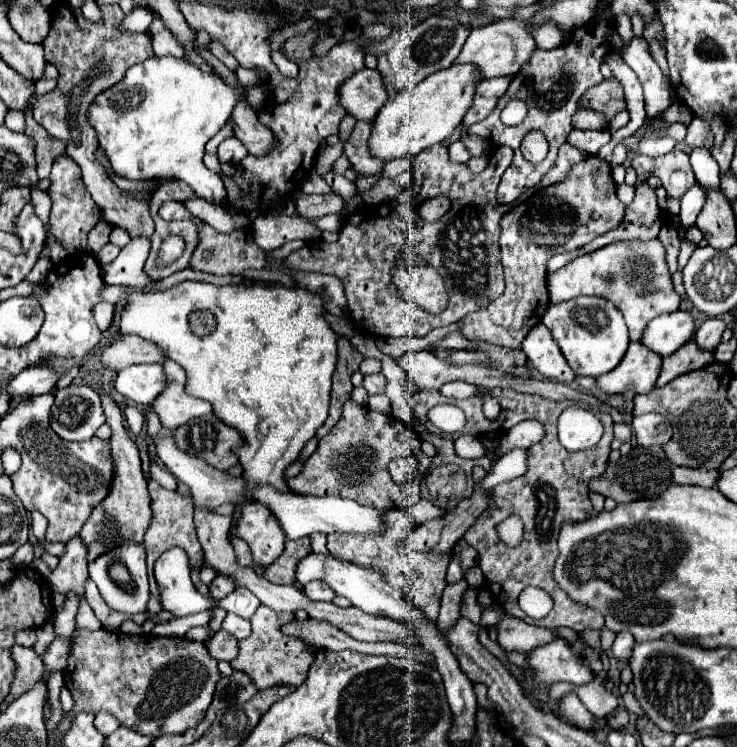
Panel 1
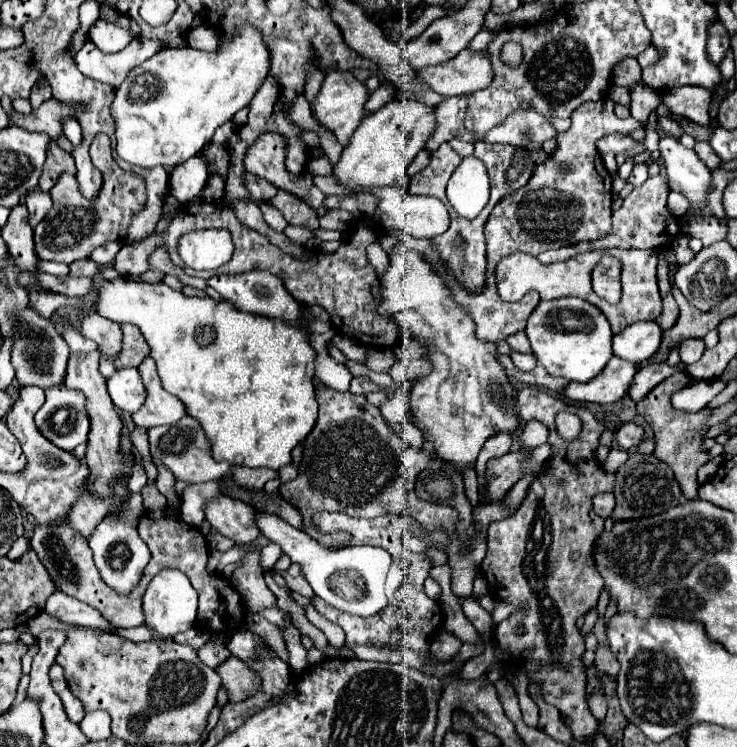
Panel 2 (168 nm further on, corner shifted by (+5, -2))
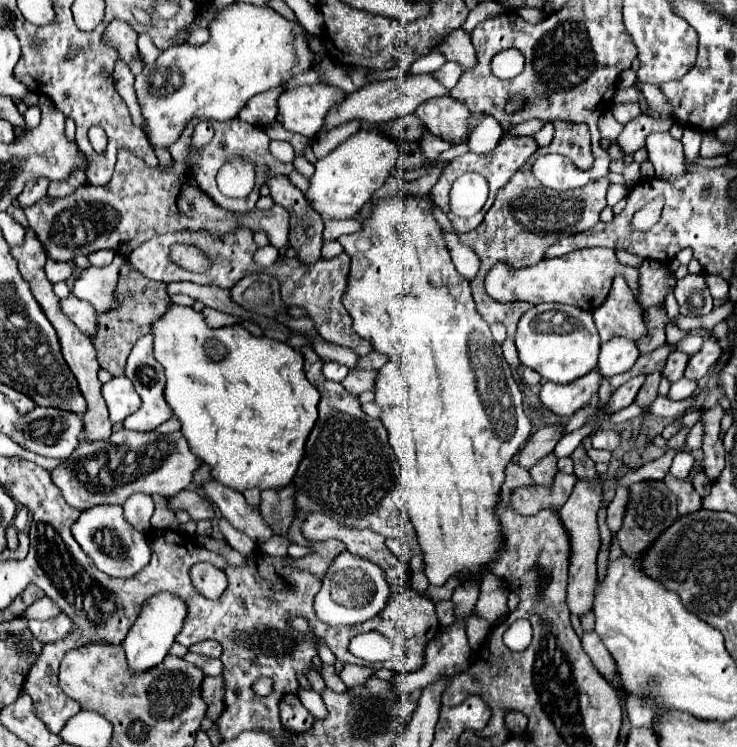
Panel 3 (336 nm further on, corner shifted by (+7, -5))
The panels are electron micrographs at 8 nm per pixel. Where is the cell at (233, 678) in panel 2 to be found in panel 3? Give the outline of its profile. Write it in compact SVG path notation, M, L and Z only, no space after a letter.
M224 675L218 677L206 677L202 683L202 695L208 705L206 717L210 721L216 721L218 715L224 711Z

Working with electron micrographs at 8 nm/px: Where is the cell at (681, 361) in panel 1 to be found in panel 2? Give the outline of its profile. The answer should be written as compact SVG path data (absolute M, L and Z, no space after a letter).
M648 364L648 366L644 366L644 368L638 370L638 376L634 376L634 384L630 386L628 396L634 402L642 400L654 388L654 384L660 384L660 380L662 378L668 378L674 370L676 372L680 372L680 370L684 372L684 368L686 368L684 364L680 364L678 368L672 368L668 364Z

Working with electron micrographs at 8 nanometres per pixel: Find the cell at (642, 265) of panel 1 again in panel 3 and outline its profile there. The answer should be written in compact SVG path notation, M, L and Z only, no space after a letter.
M580 249L562 257L542 259L536 265L522 267L522 269L510 267L506 261L500 261L488 271L484 279L484 287L486 293L498 303L514 303L514 301L528 301L534 305L566 303L566 305L576 305L584 311L596 311L606 301L606 291L616 273L626 275L626 283L638 301L640 273L634 267L622 265L614 249Z

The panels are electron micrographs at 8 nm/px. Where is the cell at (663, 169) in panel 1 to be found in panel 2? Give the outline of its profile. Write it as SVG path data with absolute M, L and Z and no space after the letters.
M608 134L602 140L598 140L598 150L602 154L606 154L606 152L620 154L626 148L632 148L632 146L634 146L634 140L630 136L624 136L624 134Z

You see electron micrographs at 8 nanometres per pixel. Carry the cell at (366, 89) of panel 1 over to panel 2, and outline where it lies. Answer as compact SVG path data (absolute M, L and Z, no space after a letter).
M330 72L324 78L324 84L322 84L318 96L312 100L310 108L312 108L312 116L330 132L334 132L338 142L346 146L352 132L356 130L356 126L360 124L360 120L364 116L366 100L368 100L366 86L362 82L358 82L350 72Z

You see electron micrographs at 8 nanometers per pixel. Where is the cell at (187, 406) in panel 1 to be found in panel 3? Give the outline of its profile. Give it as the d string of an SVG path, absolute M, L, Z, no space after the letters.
M144 335L132 349L128 363L126 363L126 375L130 377L130 381L134 383L138 395L142 397L142 405L136 413L132 413L130 417L124 419L124 427L132 429L132 431L152 431L158 425L162 425L164 421L172 419L174 413L170 411L170 405L164 399L164 371L160 369L160 363L154 359L154 351L152 351L152 335Z

